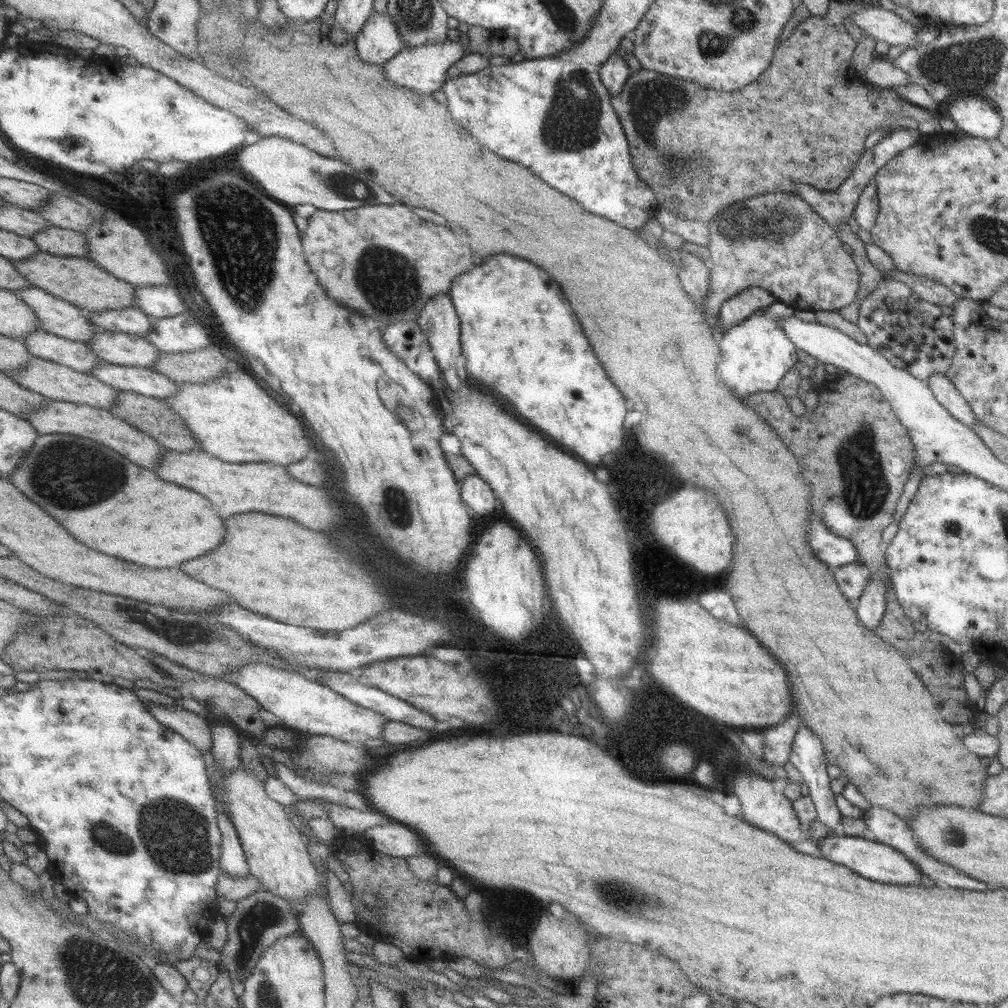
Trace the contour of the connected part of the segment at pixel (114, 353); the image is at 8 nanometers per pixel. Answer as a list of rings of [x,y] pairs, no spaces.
[[[100,329],[88,342],[93,351],[106,363],[157,368],[157,360],[164,353],[146,336]]]

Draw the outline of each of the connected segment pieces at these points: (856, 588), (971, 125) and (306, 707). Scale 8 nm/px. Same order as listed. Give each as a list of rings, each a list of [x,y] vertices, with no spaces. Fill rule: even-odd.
[[[851,562],[835,567],[834,578],[844,597],[856,603],[869,583],[870,573],[867,567],[860,562]]]
[[[966,95],[950,99],[948,113],[958,132],[979,139],[997,139],[1002,128],[1002,118],[995,106],[984,97]]]
[[[254,663],[232,671],[229,675],[233,682],[263,704],[265,710],[278,716],[289,727],[306,734],[327,734],[364,746],[362,742],[368,738],[383,739],[386,723],[392,721],[375,710],[356,704],[332,687],[328,688],[324,683],[304,676],[300,671],[278,668],[268,663]]]

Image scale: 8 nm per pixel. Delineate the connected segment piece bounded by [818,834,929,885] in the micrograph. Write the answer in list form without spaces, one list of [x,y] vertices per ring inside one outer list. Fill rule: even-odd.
[[[828,834],[820,841],[818,850],[822,859],[828,859],[834,864],[848,867],[868,880],[884,884],[929,885],[923,874],[915,868],[913,862],[906,858],[905,854],[887,844],[876,842],[870,836],[834,836]]]

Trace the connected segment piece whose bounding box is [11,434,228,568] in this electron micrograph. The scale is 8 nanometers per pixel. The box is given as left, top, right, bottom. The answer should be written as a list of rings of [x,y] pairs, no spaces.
[[[74,434],[40,435],[12,481],[30,499],[42,505],[74,537],[84,544],[148,568],[174,568],[216,550],[226,538],[226,524],[204,494],[162,480],[153,470],[135,464],[124,454],[84,436]]]

